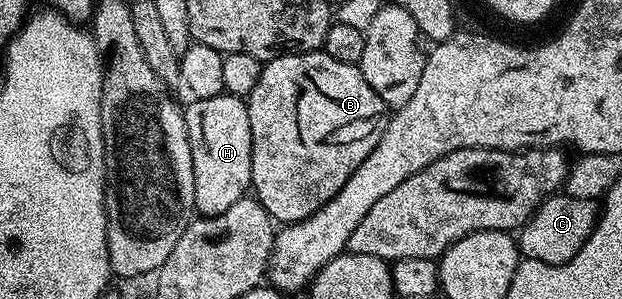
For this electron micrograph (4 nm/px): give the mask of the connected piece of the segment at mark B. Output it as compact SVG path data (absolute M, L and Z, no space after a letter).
M321 49L306 51L300 55L279 55L276 59L266 60L263 63L261 77L257 81L257 85L253 85L251 94L246 96L245 102L249 113L251 140L253 141L251 191L254 198L258 199L260 205L266 209L267 214L279 225L305 221L313 213L317 213L317 209L321 209L330 199L337 197L337 193L341 193L341 185L345 185L345 181L349 181L349 177L353 177L353 169L357 169L357 165L361 165L361 161L365 161L365 157L369 157L369 153L373 153L377 141L381 141L381 137L387 131L388 116L383 115L385 105L381 101L381 97L377 97L377 93L373 93L369 81L365 81L358 66L345 61L333 61L333 57L329 57Z

